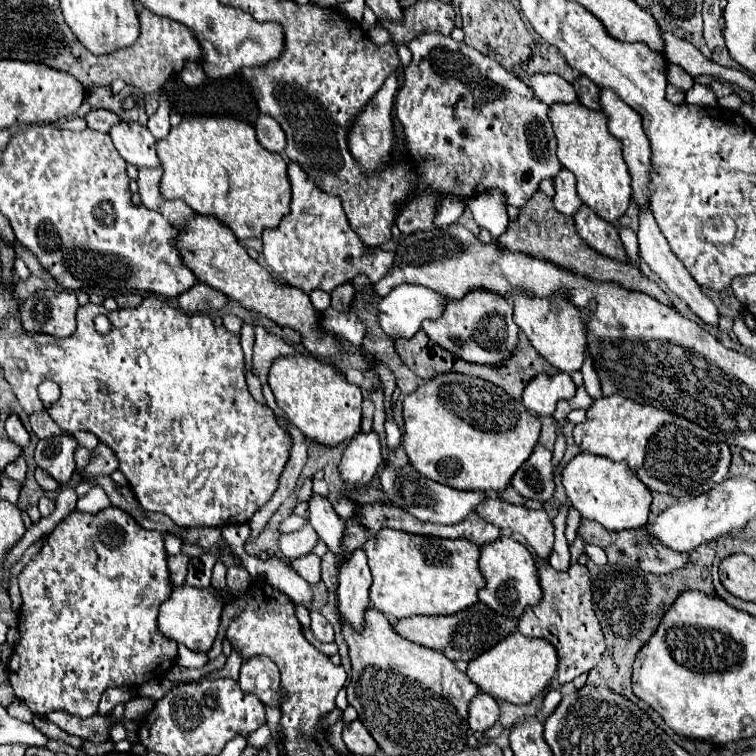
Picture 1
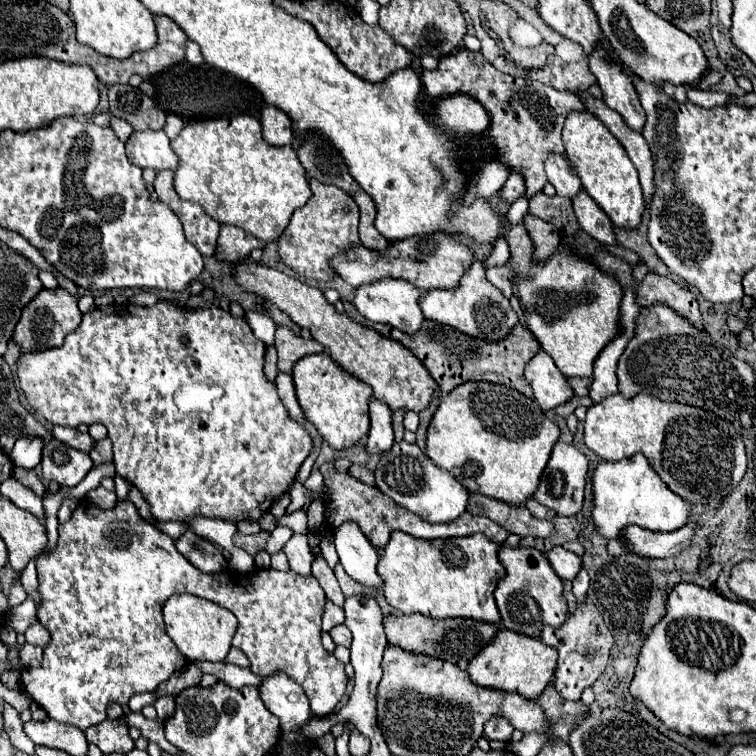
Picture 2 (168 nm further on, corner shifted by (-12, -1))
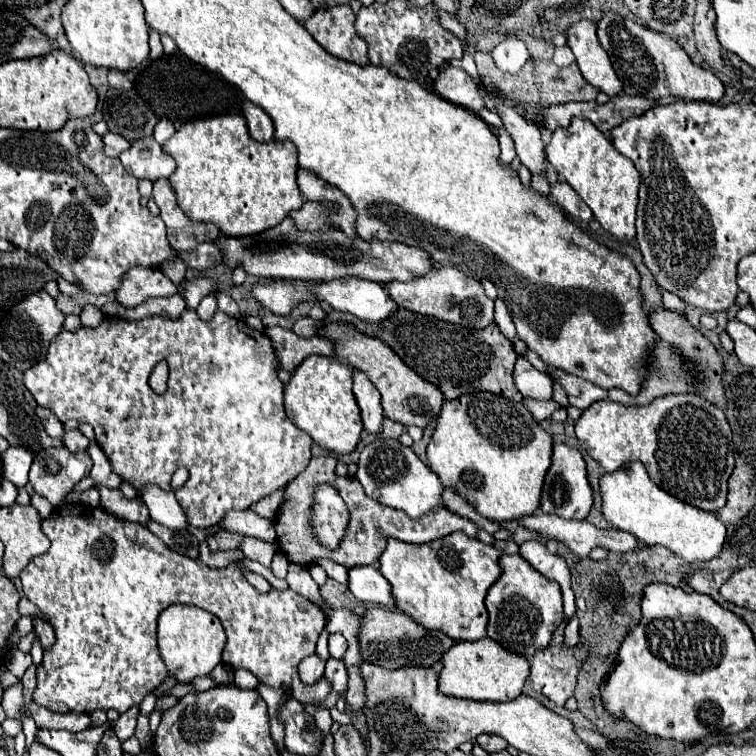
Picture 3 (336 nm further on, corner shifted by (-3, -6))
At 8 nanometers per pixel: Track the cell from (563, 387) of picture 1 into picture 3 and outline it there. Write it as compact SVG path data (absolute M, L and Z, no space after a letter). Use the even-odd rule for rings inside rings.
M519 357L513 371L513 381L523 399L551 399L553 397L553 381L549 375L537 371L527 359Z

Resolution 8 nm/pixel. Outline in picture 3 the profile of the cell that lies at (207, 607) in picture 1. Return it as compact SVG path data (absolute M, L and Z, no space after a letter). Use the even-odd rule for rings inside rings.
M169 605L159 615L159 653L173 677L181 683L191 683L195 677L209 675L215 665L221 663L221 653L225 645L225 629L221 621L207 613L205 609L191 605Z

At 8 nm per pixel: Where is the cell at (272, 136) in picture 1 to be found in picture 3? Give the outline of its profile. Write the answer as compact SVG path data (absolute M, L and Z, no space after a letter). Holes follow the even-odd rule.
M245 101L243 103L243 115L247 119L247 127L249 127L249 133L253 139L257 139L261 143L273 141L273 135L275 135L273 121L261 107L253 105L251 101Z

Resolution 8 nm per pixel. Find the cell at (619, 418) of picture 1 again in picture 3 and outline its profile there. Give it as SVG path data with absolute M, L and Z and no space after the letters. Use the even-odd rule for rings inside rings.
M667 395L655 399L647 407L623 407L609 399L595 401L583 415L575 421L575 433L583 449L605 469L615 471L623 463L637 459L647 467L647 473L653 483L657 483L663 491L679 497L681 501L703 509L703 511L719 511L725 505L727 497L727 481L733 473L733 445L731 445L731 429L725 419L725 413L697 395Z

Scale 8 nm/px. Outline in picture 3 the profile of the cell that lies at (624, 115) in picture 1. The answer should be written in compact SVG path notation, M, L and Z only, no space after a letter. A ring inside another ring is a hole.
M593 21L573 23L567 29L567 45L573 51L583 77L609 97L619 97L623 93L623 85L609 61L609 55L599 45L595 31L597 27Z

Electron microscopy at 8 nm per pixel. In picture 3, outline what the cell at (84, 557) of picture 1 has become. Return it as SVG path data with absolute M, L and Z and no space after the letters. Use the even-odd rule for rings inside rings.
M79 505L57 507L51 517L41 523L43 533L51 541L49 551L31 559L21 573L25 597L41 609L55 629L55 645L45 649L43 661L37 665L33 703L47 707L53 713L77 715L89 715L97 709L125 713L131 705L139 705L167 677L167 667L157 651L157 617L173 603L195 605L221 619L227 633L223 663L231 669L247 669L269 687L289 689L289 693L305 705L321 705L325 701L331 693L331 683L321 677L317 683L307 685L301 681L297 669L305 657L315 653L317 637L325 627L325 613L315 607L315 603L291 589L271 589L261 595L233 563L223 569L211 569L203 561L167 549L157 535L139 523L123 519L101 521L97 513L99 509L81 511Z

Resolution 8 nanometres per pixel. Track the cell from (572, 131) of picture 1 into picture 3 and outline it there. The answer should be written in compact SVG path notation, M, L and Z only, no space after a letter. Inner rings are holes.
M571 119L569 127L557 129L547 145L547 159L589 205L605 231L615 235L619 241L631 241L635 237L639 173L631 159L623 157L591 121Z

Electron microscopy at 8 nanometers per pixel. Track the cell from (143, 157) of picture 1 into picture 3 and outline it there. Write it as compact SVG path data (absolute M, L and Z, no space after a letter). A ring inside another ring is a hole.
M143 137L131 143L127 151L119 155L125 171L137 179L155 181L159 177L169 177L175 171L175 161L153 137Z

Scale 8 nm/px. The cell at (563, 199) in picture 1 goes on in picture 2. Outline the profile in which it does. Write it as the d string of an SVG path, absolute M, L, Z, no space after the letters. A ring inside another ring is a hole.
M548 154L546 162L546 178L556 188L558 196L574 198L578 190L582 190L580 178L568 168L568 162L562 158L562 154Z

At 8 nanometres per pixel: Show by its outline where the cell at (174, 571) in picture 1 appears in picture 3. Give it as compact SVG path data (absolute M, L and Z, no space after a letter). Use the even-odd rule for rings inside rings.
M149 521L147 523L147 529L151 529L169 549L185 555L185 557L191 557L191 559L199 559L199 541L187 531L187 529L181 529L181 531L173 531L173 529L167 529L155 521Z

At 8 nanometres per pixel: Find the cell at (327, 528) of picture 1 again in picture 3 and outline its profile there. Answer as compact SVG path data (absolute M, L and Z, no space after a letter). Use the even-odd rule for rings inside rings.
M355 567L349 569L349 591L363 603L393 605L391 585L375 567Z

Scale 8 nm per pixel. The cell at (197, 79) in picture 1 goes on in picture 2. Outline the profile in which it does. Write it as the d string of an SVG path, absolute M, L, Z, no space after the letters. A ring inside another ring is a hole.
M186 40L186 60L190 60L190 64L202 64L204 62L198 46L192 40Z

